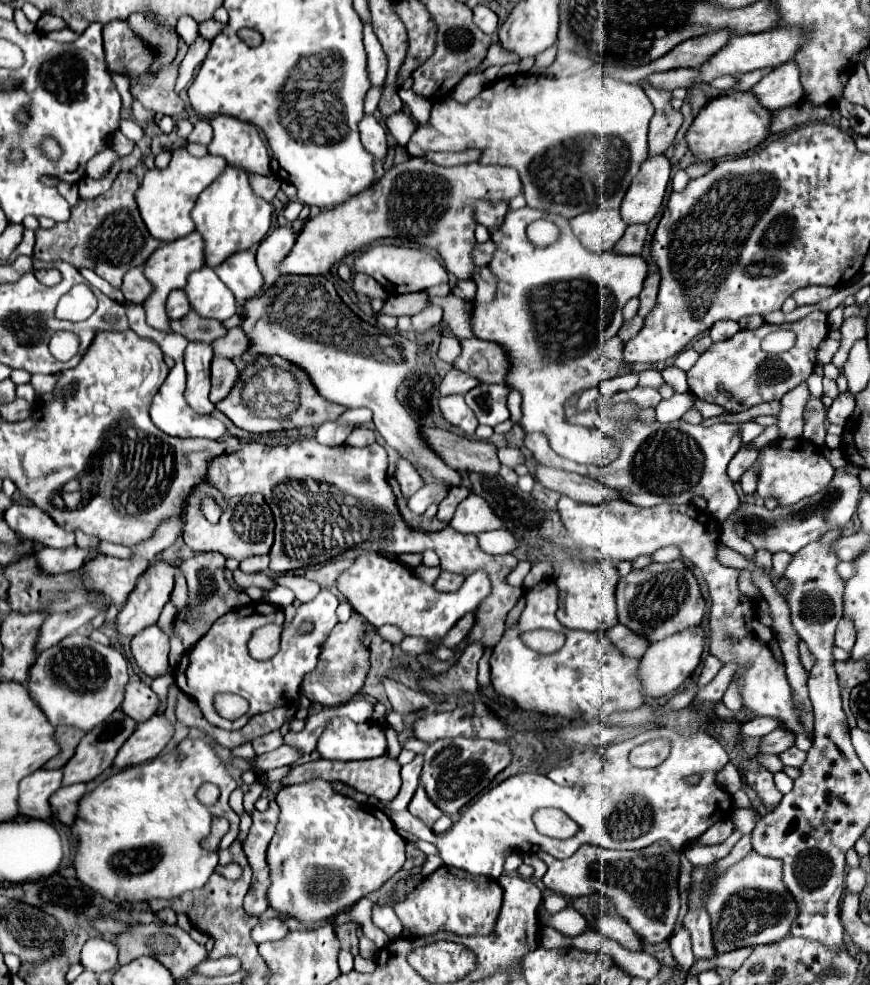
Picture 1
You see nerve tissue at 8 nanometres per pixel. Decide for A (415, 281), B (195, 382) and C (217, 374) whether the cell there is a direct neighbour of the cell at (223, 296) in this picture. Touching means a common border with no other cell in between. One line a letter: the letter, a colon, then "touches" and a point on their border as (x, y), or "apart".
A: apart
B: apart
C: apart

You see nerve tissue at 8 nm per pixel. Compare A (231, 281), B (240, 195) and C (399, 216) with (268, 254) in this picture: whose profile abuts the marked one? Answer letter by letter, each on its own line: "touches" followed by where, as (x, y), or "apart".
A: touches (258, 268)
B: touches (264, 237)
C: touches (284, 257)

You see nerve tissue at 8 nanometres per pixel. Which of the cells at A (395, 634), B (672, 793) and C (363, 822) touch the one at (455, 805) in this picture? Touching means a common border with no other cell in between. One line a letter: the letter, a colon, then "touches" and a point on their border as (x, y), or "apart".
A: apart
B: touches (470, 802)
C: apart

